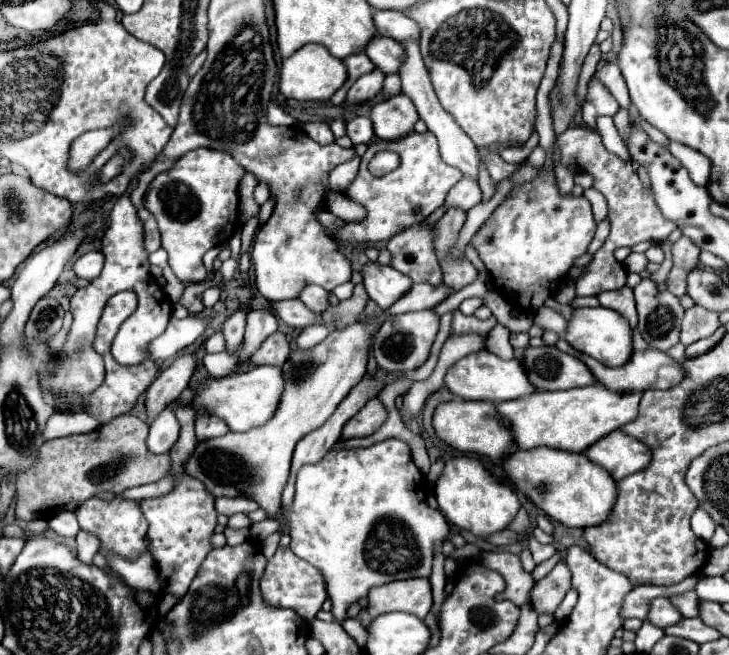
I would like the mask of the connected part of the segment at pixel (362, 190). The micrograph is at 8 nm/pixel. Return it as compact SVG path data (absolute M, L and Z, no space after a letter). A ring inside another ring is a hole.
M411 132L399 140L389 140L389 142L375 140L369 144L365 156L361 158L357 178L345 190L345 196L349 200L361 204L367 210L367 216L361 222L345 222L335 230L327 228L327 234L333 238L337 246L367 246L367 244L387 242L397 232L433 214L445 202L449 188L455 186L461 176L463 174L457 168L447 166L441 160L437 138L433 136L433 132L423 132L423 134ZM381 150L397 152L401 156L401 164L393 172L385 174L383 178L377 178L367 170L367 164L375 156L375 152Z

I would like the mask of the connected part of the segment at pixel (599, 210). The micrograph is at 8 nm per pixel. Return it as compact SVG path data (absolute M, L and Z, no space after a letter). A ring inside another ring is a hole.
M589 188L583 192L585 198L591 202L593 206L593 216L595 216L595 222L601 222L605 216L607 216L607 200L601 192L597 192L595 188Z

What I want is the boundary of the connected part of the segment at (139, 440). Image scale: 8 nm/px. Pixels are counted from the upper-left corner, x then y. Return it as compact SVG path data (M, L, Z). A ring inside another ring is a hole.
M133 414L119 416L107 424L101 424L93 432L65 436L57 440L45 442L37 452L37 466L17 474L17 518L35 520L35 518L51 518L57 510L75 510L85 500L93 498L97 492L121 494L127 488L143 486L157 482L169 472L169 454L153 454L147 450L147 424Z

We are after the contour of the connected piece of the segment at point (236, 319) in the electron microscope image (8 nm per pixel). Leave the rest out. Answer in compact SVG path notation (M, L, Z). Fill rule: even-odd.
M233 312L227 316L225 324L223 324L223 334L225 334L225 342L227 342L227 350L235 352L239 348L239 344L243 342L243 332L245 332L245 318L247 312Z

